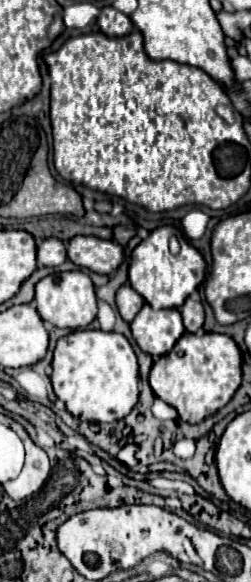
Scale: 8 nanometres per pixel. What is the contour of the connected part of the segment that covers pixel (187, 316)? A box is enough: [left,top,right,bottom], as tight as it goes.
[180,293,204,333]

